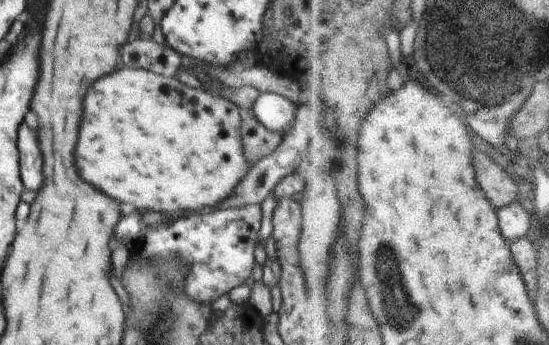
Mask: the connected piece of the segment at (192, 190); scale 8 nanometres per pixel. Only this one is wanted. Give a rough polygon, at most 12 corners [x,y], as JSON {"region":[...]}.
{"region":[[131,68],[93,84],[81,178],[199,212],[250,171],[239,107]]}

